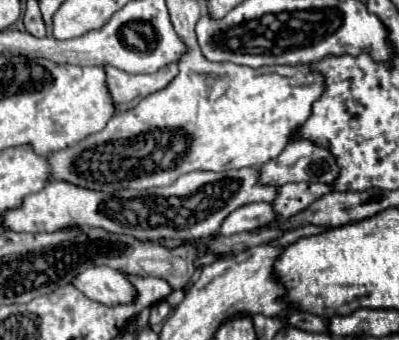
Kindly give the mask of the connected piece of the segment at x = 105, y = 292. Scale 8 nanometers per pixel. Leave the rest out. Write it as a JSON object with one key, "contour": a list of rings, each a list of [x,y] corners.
{"contour":[[[94,267],[86,269],[74,279],[74,285],[92,301],[98,301],[108,307],[128,305],[136,299],[134,285],[122,277],[122,273],[114,273],[114,269]]]}

